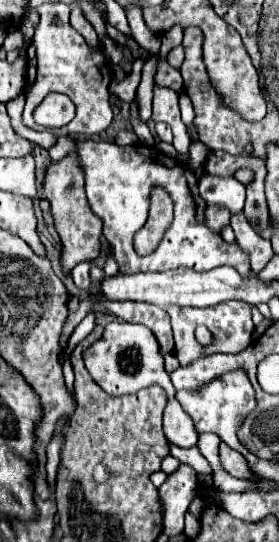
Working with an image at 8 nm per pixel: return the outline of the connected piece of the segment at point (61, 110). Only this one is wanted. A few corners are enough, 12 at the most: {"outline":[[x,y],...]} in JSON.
{"outline":[[63,94],[47,96],[33,112],[39,126],[61,128],[75,116]]}

